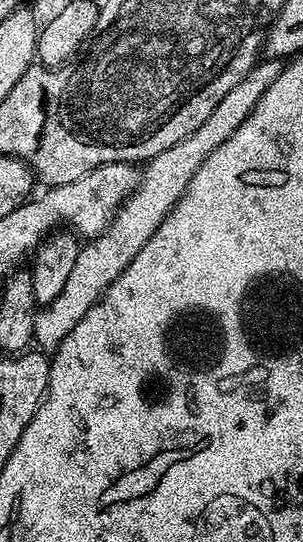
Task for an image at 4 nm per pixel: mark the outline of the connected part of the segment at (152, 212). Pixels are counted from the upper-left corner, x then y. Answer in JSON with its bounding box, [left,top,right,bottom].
[34,57,285,352]

